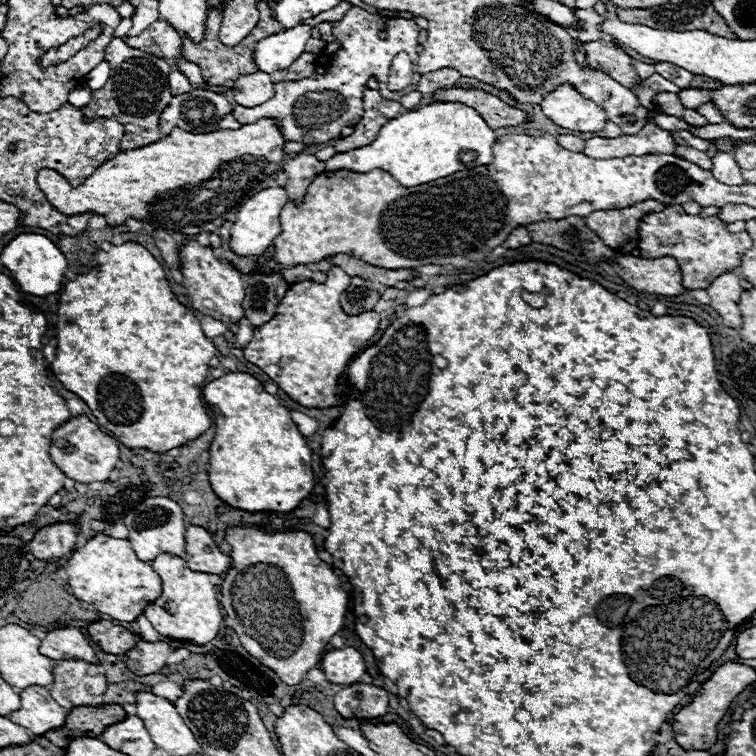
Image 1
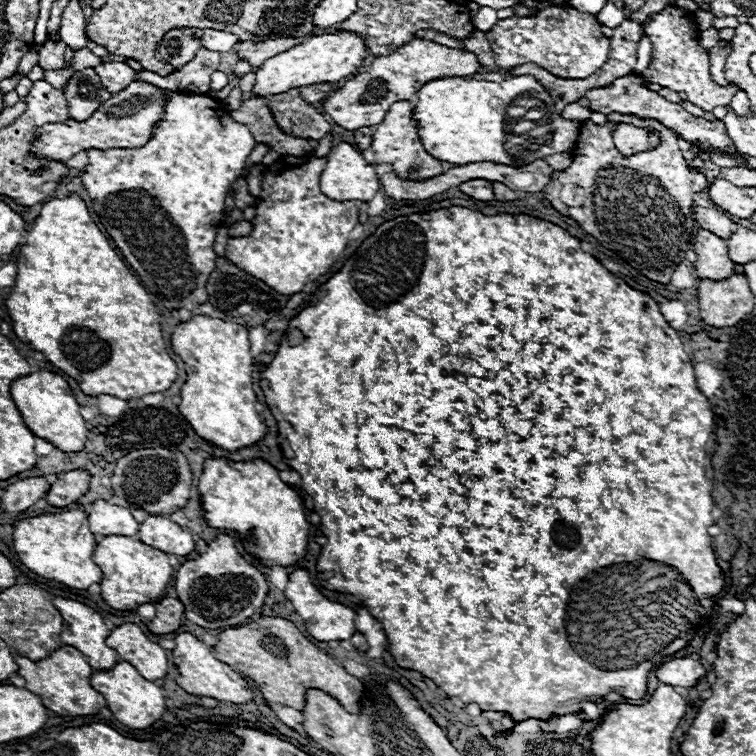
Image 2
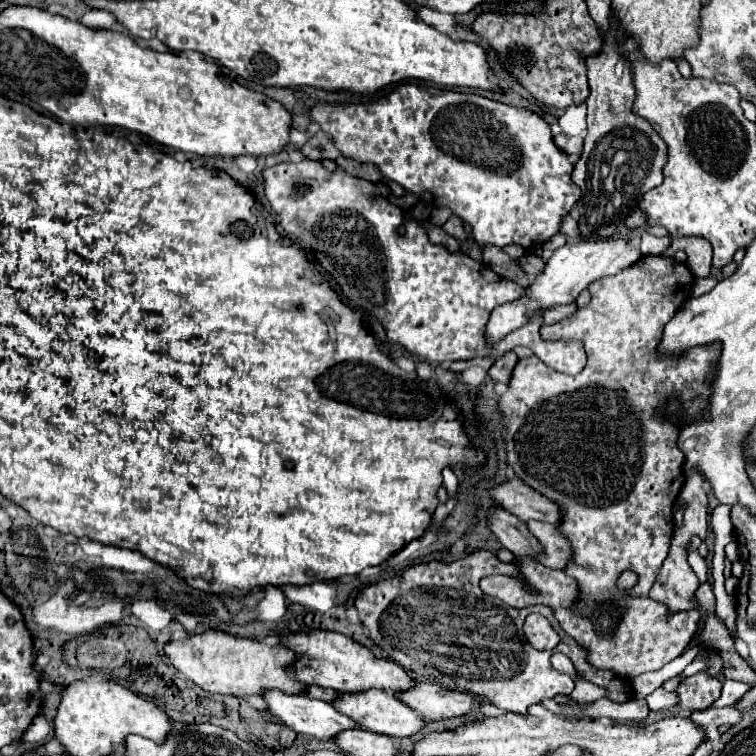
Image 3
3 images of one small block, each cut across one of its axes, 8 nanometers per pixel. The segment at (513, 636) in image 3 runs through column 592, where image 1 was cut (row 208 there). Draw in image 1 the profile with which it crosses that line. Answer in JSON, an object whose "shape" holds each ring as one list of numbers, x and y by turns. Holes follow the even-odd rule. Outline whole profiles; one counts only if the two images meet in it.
{"shape":[[668,206,664,212,650,212,640,222,640,256,674,256,680,264,684,288,708,288,720,272,732,272,740,268,742,256,748,248,752,248,752,238,748,232,728,232,724,222,718,216,702,218,698,214,686,214,682,206]]}

